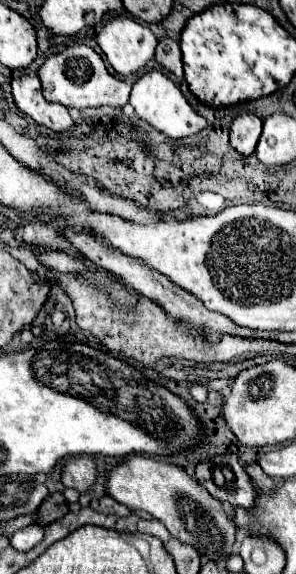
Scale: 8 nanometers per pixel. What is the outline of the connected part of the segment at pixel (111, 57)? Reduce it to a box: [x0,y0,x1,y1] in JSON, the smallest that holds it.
[96,17,158,75]

